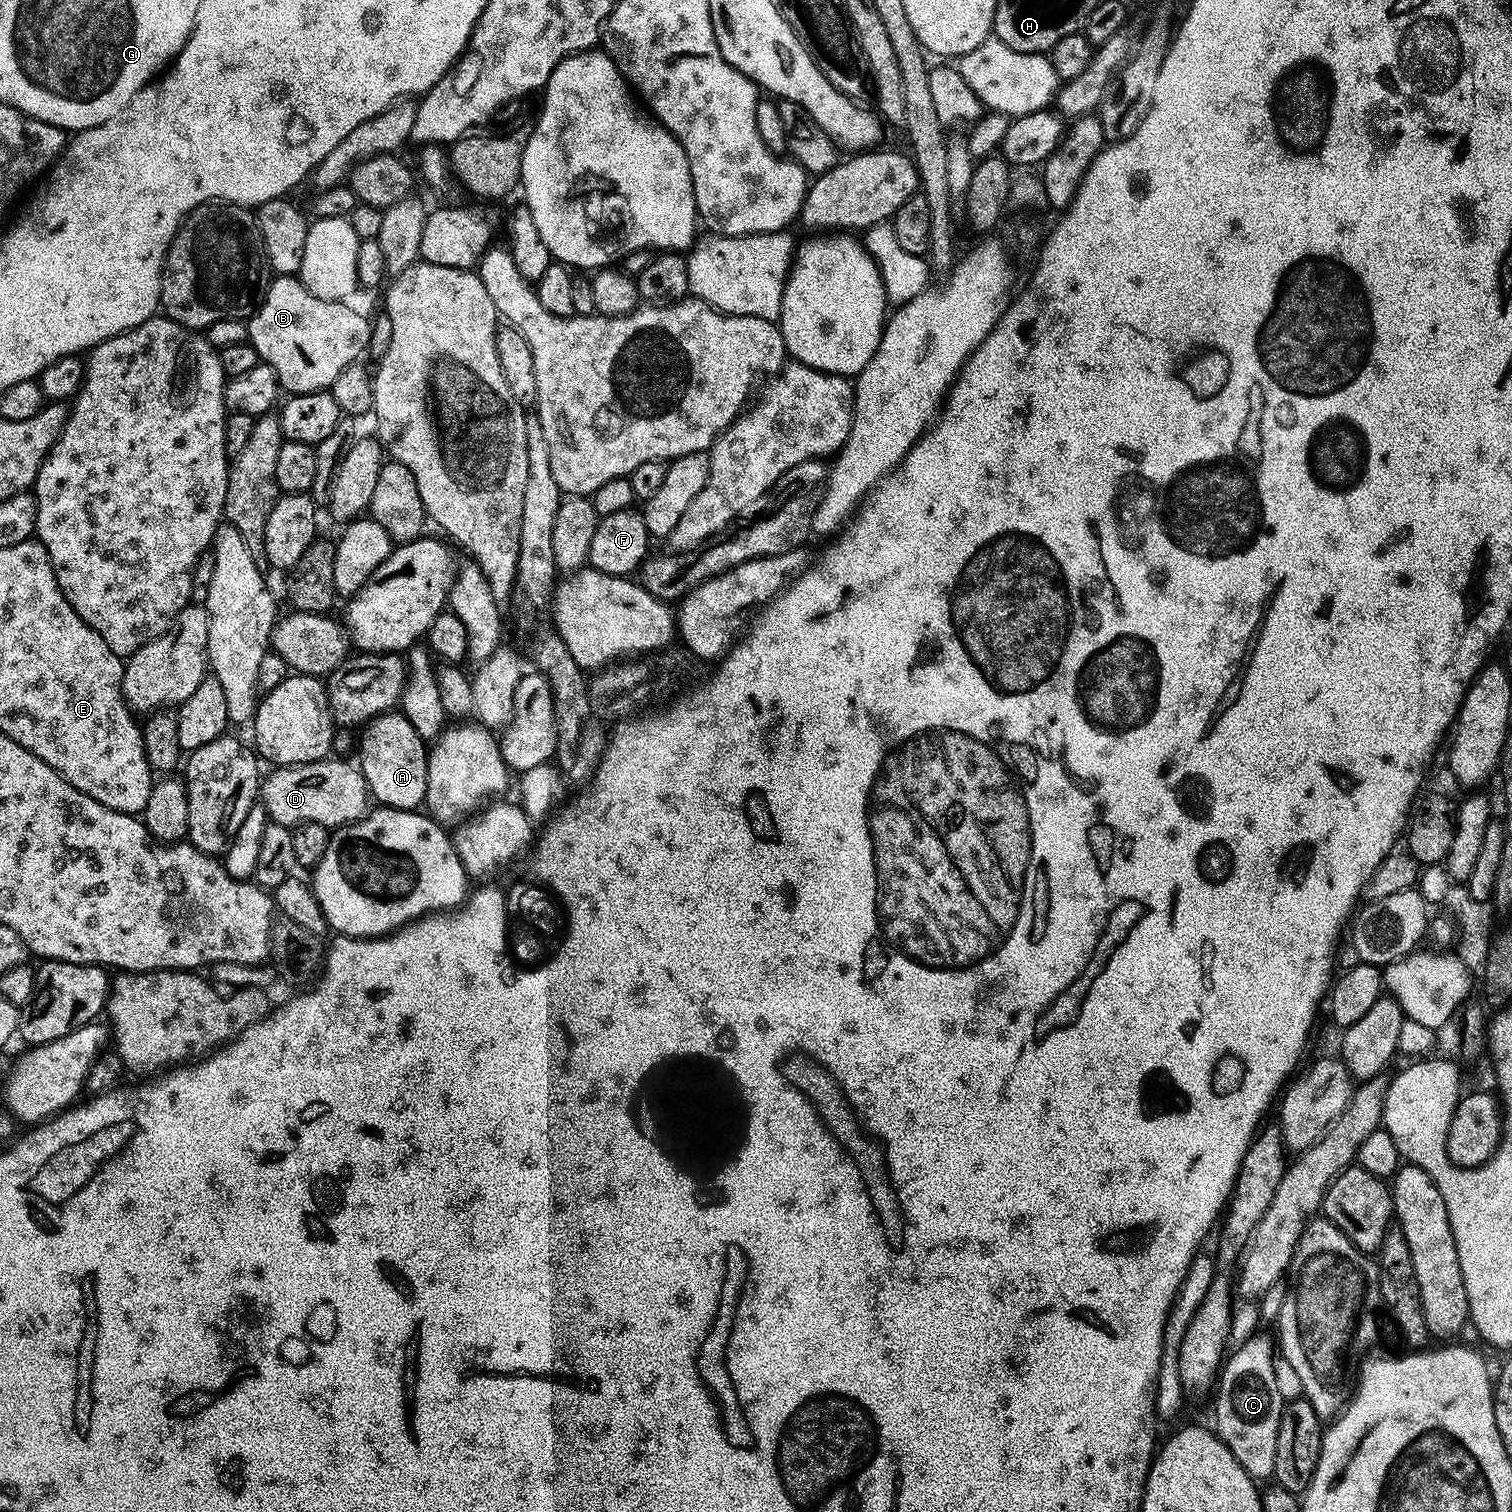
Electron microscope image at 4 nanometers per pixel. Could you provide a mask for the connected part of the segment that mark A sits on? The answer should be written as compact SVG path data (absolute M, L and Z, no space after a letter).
M398 710L383 712L373 717L361 732L363 732L362 738L358 740L358 748L360 744L358 767L373 799L383 807L406 809L408 811L419 809L423 805L426 794L426 774L428 773L427 743L418 734L414 726L410 725L404 714Z

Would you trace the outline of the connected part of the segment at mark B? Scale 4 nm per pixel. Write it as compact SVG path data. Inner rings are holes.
M279 276L275 277L268 286L267 291L261 297L260 304L257 305L257 309L255 314L252 317L249 317L247 321L247 341L253 347L253 349L257 352L259 359L268 364L275 371L279 383L281 385L286 386L286 383L290 380L290 364L295 364L294 368L297 372L296 380L300 384L299 387L308 389L309 391L323 391L329 389L334 382L334 378L338 376L346 368L348 364L355 363L359 358L360 354L363 355L365 348L367 347L368 338L369 338L369 330L371 328L371 321L369 317L364 316L362 313L358 312L356 309L352 308L351 303L345 301L338 300L326 300L316 298L314 295L310 294L307 290L305 290L305 286L297 277L293 276Z

